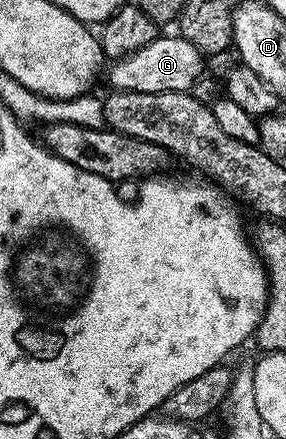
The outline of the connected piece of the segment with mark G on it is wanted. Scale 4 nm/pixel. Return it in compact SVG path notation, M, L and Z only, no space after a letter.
M161 34L155 42L143 46L143 50L112 61L107 68L108 87L119 92L187 92L201 76L201 60L202 53L180 34Z

